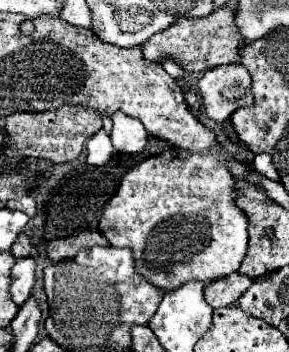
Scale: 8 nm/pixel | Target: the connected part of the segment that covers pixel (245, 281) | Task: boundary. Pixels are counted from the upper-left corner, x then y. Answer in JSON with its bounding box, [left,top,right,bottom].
[205,273,253,309]

